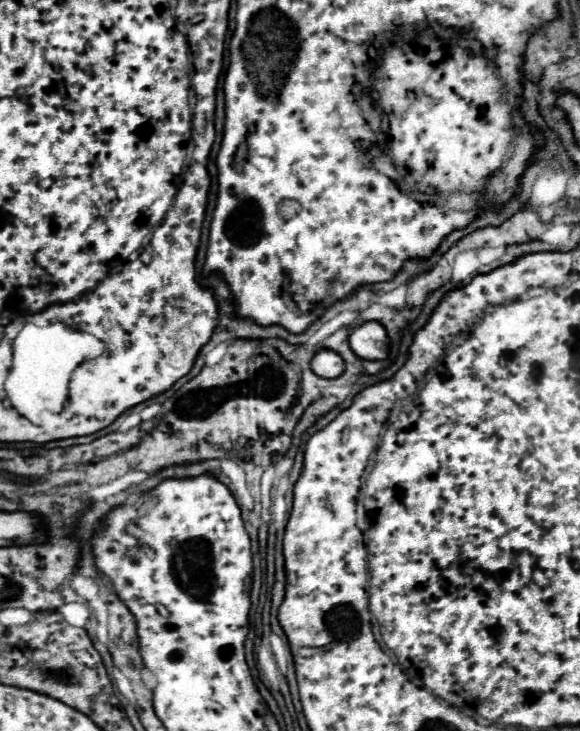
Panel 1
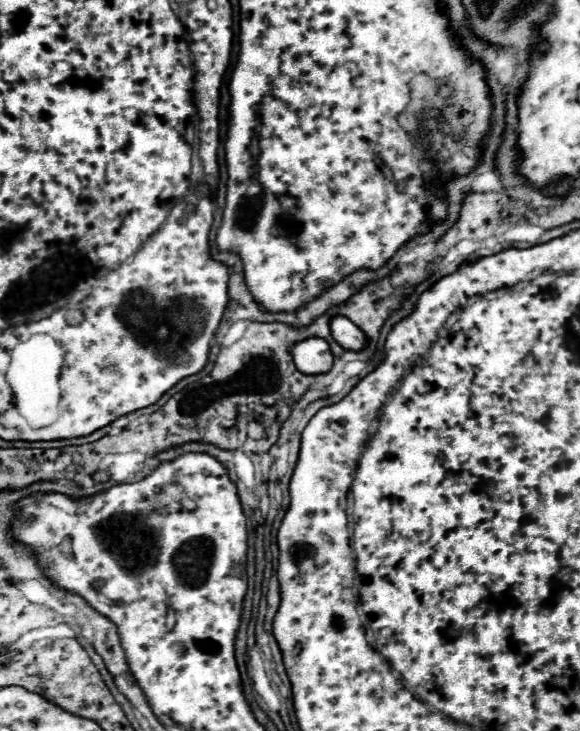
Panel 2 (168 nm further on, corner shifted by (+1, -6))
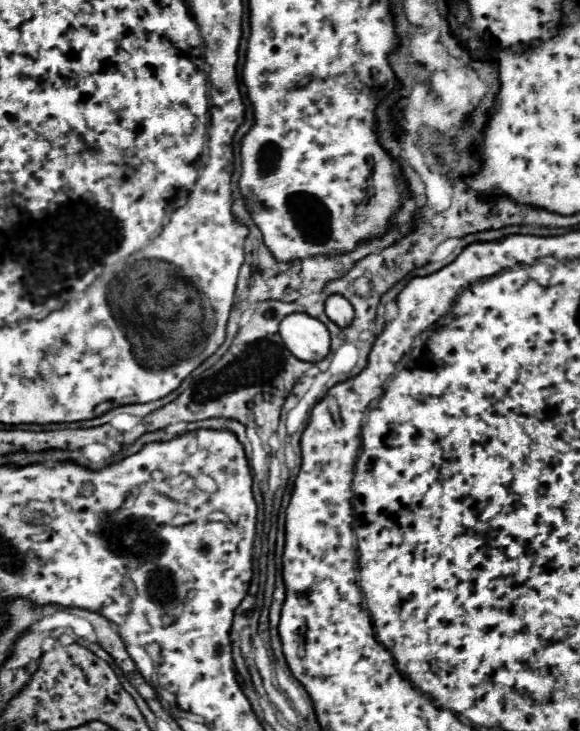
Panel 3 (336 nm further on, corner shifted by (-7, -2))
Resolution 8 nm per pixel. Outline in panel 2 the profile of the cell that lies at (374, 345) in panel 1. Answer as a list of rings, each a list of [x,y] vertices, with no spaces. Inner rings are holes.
[[[337,316],[333,322],[331,322],[331,332],[333,332],[333,338],[345,348],[345,350],[353,350],[353,352],[359,352],[367,346],[367,336],[361,328],[357,328],[349,318],[343,318],[343,316]]]

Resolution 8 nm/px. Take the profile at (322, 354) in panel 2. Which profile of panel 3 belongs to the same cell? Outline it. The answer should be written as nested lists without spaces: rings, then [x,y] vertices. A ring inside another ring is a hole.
[[[305,312],[285,316],[279,324],[279,336],[285,348],[305,362],[321,362],[331,350],[325,324]]]

